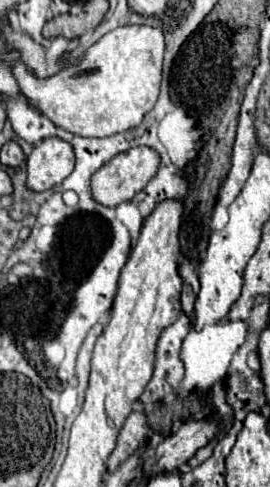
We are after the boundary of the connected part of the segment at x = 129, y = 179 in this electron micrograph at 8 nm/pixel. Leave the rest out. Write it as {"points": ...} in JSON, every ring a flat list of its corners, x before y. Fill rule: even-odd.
{"points":[[148,146,130,148,128,152,116,154,92,176,92,194,104,206,118,206,126,200,132,200,154,178,158,168,160,168,160,154,154,148]]}

